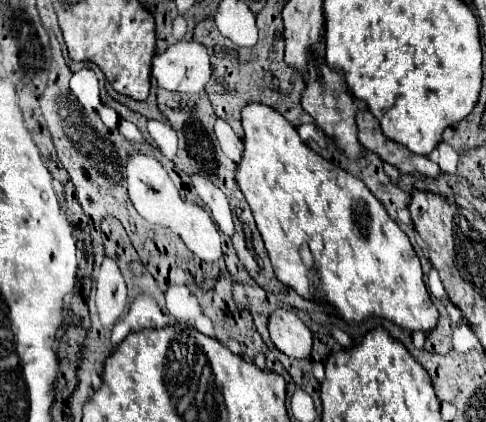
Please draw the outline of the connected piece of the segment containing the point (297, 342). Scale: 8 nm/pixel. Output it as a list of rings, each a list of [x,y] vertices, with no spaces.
[[[278,308],[268,320],[268,330],[274,346],[290,358],[308,358],[312,350],[312,332],[290,310]]]

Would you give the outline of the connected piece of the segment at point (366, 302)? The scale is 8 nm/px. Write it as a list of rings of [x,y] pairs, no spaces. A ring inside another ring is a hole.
[[[250,102],[242,110],[242,128],[244,154],[236,168],[236,182],[252,208],[276,278],[304,298],[330,302],[340,310],[340,316],[346,322],[360,322],[376,314],[410,332],[430,332],[436,326],[438,310],[424,286],[420,258],[416,256],[408,236],[388,216],[386,208],[366,188],[366,184],[316,154],[300,140],[298,130],[290,122],[278,110],[266,104]],[[304,240],[308,242],[314,256],[314,266],[310,270],[306,270],[298,254],[298,248]]]

